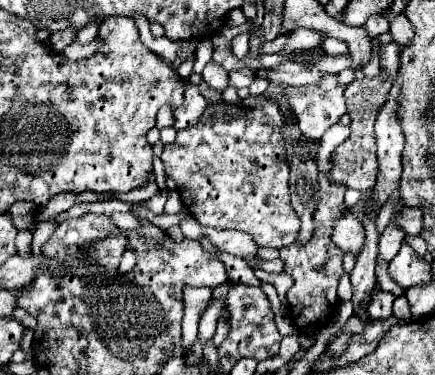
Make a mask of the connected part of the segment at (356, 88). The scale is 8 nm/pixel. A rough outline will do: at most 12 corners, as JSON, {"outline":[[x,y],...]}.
{"outline":[[400,45],[379,47],[380,77],[346,91],[350,137],[332,153],[332,183],[370,193],[378,175],[374,119],[394,84]]}

